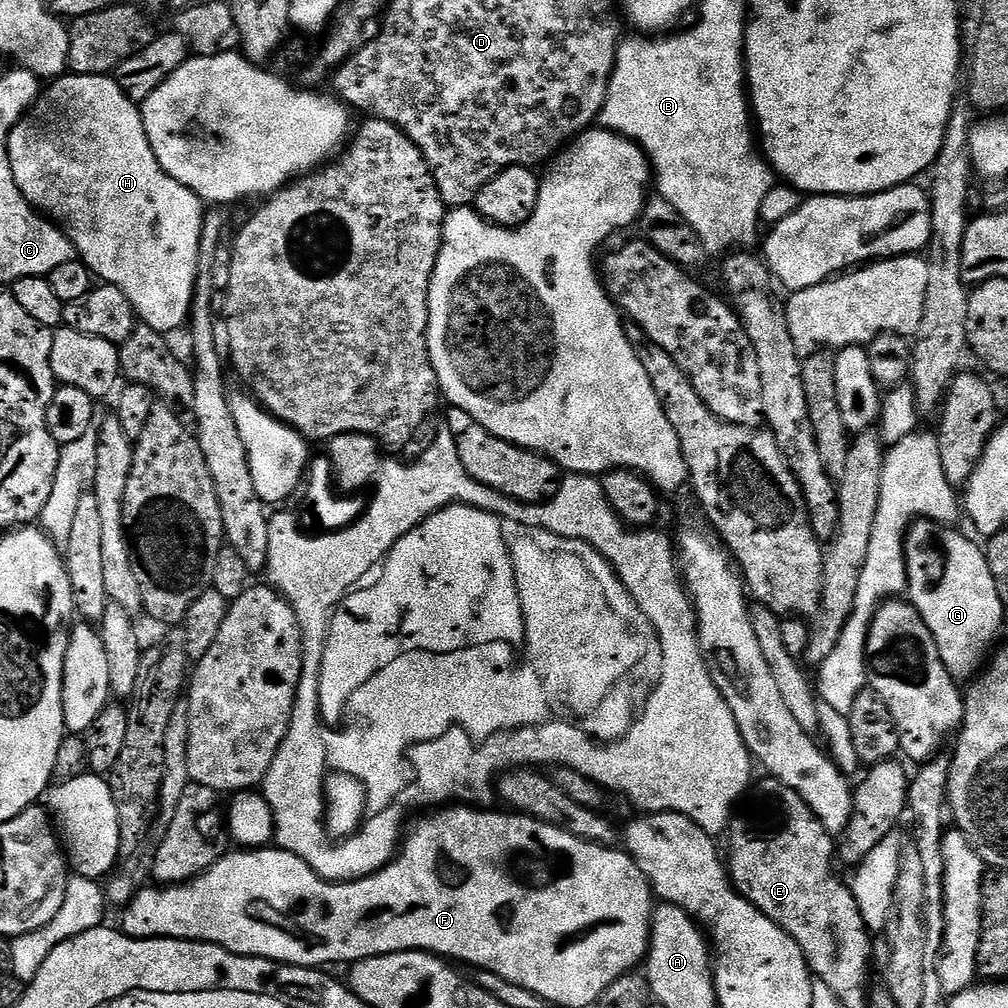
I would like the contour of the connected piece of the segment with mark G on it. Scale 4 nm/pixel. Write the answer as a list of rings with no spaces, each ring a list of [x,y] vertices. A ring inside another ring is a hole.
[[[919,519],[908,525],[904,537],[904,569],[908,572],[906,596],[926,626],[930,626],[930,634],[934,634],[934,642],[938,642],[938,654],[942,654],[942,662],[953,680],[968,682],[985,667],[990,653],[997,647],[1001,639],[1000,631],[1004,628],[1006,610],[1002,606],[985,549],[981,545],[979,548],[970,537],[956,531],[960,530],[935,524],[932,520]]]

